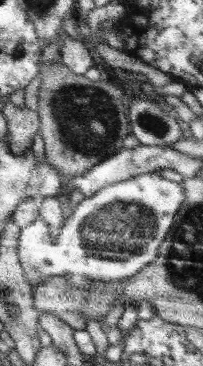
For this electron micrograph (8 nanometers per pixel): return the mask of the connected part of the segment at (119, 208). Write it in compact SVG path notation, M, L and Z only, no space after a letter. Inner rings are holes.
M155 171L143 175L137 174L131 179L105 186L91 198L86 197L67 218L60 234L51 237L50 226L38 217L33 223L20 231L18 237L18 256L28 282L35 287L55 276L72 273L84 275L88 279L123 280L149 266L158 257L158 250L166 235L173 227L174 219L186 200L186 190L182 184L163 178Z

